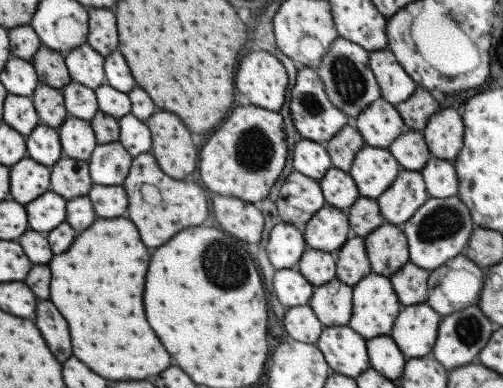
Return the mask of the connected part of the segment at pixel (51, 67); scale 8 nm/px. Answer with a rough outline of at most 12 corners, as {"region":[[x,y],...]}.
{"region":[[40,45],[31,58],[39,84],[70,81],[64,54]]}

